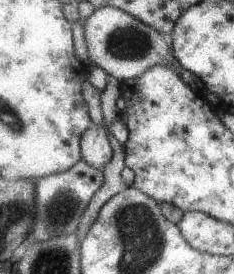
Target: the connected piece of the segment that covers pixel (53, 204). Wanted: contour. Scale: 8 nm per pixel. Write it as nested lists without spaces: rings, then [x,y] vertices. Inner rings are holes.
[[[83,158],[76,163],[70,170],[53,174],[47,178],[37,181],[36,187],[36,214],[35,223],[32,223],[32,231],[26,235],[24,247],[27,250],[27,243],[40,243],[58,235],[68,235],[74,233],[92,199],[92,195],[102,187],[104,183],[104,171],[100,167],[92,167],[92,163],[88,163]]]

